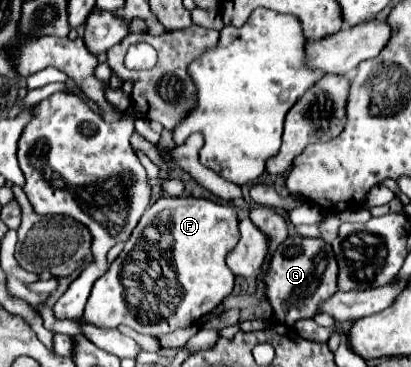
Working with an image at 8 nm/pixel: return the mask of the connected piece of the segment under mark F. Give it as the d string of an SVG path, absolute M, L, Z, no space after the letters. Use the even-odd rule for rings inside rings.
M162 197L138 221L132 237L126 241L118 259L94 283L84 309L84 323L114 329L128 325L142 335L160 335L176 327L188 327L214 311L234 289L234 273L226 267L226 255L240 239L236 209L226 203L194 197Z

